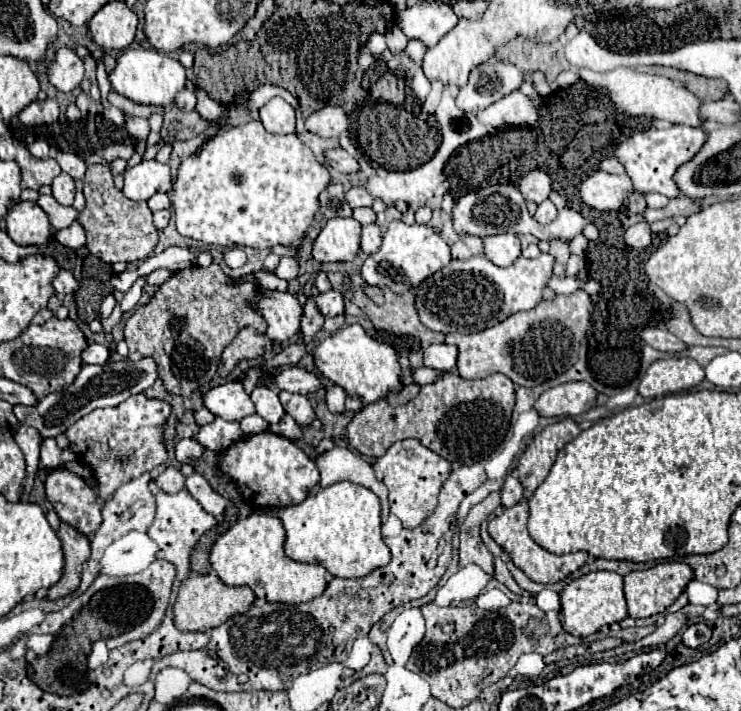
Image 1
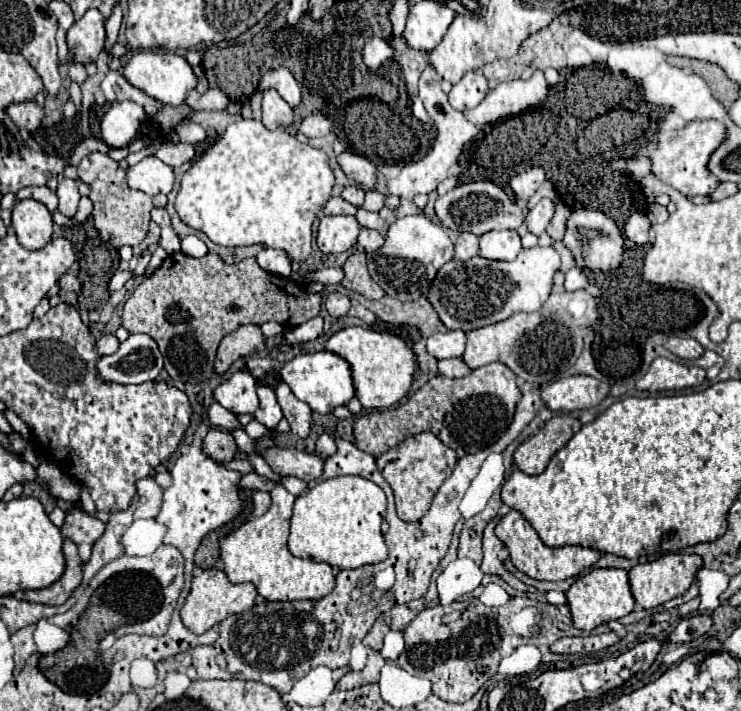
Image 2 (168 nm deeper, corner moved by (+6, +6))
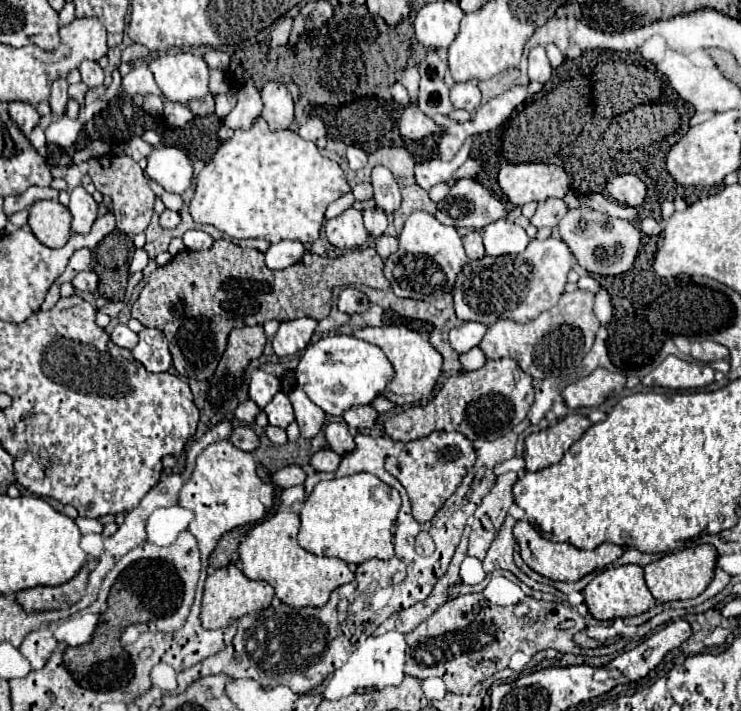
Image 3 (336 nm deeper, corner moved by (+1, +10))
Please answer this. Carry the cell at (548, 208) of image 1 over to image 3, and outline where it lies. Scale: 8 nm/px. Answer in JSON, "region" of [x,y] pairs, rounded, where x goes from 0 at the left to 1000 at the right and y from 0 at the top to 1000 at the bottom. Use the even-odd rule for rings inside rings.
{"region":[[[741,278],[741,281],[727,287],[722,304],[717,307],[717,315],[722,321],[735,321],[735,318],[749,321],[754,315],[754,309],[762,304],[762,298],[765,298],[765,290],[762,290],[760,281]]]}

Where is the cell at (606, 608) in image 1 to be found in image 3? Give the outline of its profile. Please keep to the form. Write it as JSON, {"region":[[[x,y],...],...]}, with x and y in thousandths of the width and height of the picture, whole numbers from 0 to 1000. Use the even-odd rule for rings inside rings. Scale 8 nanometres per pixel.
{"region":[[[860,793],[846,796],[825,796],[814,805],[808,805],[787,830],[789,850],[795,855],[795,864],[803,872],[827,872],[827,869],[846,869],[860,866],[865,861],[873,861],[884,852],[884,841],[879,838],[876,827],[868,816],[868,799]]]}

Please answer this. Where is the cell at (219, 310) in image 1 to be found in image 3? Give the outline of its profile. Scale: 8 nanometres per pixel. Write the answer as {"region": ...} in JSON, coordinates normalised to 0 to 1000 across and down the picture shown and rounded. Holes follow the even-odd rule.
{"region":[[[290,338],[282,352],[244,352],[228,371],[215,374],[179,425],[177,444],[193,459],[220,464],[228,478],[233,515],[244,529],[279,534],[290,523],[314,461],[412,444],[436,450],[447,433],[449,405],[479,399],[525,408],[525,397],[517,388],[517,366],[498,346],[457,363],[433,363],[412,354],[406,368],[382,380],[366,380],[358,374],[350,352],[323,349],[312,338]]]}

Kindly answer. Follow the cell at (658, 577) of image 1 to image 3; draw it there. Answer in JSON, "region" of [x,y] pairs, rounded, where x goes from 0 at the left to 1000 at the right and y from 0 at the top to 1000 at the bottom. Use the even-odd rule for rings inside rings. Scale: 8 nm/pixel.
{"region":[[[957,765],[941,768],[941,771],[916,774],[916,776],[903,776],[895,785],[889,785],[887,790],[879,790],[879,793],[873,793],[868,799],[870,802],[870,819],[873,819],[879,835],[881,835],[881,841],[887,847],[908,847],[908,844],[938,841],[960,819],[962,802],[965,802],[965,790],[968,790],[968,776]]]}

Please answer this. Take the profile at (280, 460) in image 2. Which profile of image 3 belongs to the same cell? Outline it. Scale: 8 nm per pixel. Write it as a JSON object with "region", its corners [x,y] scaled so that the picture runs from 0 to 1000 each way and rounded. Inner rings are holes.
{"region":[[[436,630],[436,633],[430,633],[430,636],[425,636],[425,639],[420,641],[417,653],[420,653],[422,661],[428,661],[428,664],[452,664],[455,655],[457,655],[457,647],[460,647],[457,639],[452,639],[452,636],[444,633],[444,630]]]}

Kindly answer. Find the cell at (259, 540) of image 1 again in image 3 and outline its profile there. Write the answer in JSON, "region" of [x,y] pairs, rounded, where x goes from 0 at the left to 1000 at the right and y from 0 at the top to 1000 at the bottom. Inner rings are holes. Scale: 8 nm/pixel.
{"region":[[[371,717],[358,731],[341,740],[341,745],[323,765],[323,796],[336,816],[358,816],[368,824],[371,838],[390,852],[439,852],[444,835],[476,816],[476,805],[457,785],[430,785],[412,776],[401,762],[404,723],[393,717]]]}

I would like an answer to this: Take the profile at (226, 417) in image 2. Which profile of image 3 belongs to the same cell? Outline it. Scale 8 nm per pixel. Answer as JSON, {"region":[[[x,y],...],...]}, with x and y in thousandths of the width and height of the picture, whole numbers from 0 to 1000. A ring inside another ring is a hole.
{"region":[[[331,563],[331,565],[325,565],[320,574],[317,574],[317,591],[323,591],[323,594],[331,594],[331,596],[341,596],[341,591],[344,591],[344,582],[350,579],[350,574],[344,571],[344,565],[339,565],[339,563]]]}

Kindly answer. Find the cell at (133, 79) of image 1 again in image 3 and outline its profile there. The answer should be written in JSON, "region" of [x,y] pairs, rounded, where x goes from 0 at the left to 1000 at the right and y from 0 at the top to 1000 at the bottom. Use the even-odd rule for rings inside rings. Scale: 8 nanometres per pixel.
{"region":[[[220,73],[201,87],[220,135],[231,143],[269,141],[282,132],[282,96],[274,79],[260,73]]]}

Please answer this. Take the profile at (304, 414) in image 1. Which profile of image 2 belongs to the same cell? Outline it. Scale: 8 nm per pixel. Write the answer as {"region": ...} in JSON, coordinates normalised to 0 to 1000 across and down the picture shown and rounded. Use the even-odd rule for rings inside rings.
{"region":[[[383,537],[375,540],[372,557],[375,557],[375,565],[381,571],[383,588],[391,594],[394,610],[402,613],[402,616],[413,616],[418,610],[418,599],[421,599],[421,577],[418,577],[418,571],[405,565],[394,554],[391,543],[383,540]]]}

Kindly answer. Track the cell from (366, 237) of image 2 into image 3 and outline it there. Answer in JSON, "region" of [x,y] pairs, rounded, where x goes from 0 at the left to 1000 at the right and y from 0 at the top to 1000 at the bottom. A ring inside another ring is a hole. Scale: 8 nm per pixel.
{"region":[[[514,329],[509,338],[506,338],[506,352],[514,363],[522,363],[525,357],[530,357],[536,352],[536,335],[530,332],[522,332],[522,329]]]}

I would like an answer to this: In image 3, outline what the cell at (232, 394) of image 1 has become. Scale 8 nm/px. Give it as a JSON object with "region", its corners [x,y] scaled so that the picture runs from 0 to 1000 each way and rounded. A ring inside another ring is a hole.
{"region":[[[341,520],[339,523],[339,537],[336,537],[336,560],[350,571],[358,574],[366,560],[377,551],[377,534],[355,520]]]}

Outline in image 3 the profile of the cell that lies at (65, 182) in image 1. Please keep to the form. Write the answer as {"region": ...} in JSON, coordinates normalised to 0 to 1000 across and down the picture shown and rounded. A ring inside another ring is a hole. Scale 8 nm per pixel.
{"region":[[[104,262],[96,267],[93,298],[96,298],[96,323],[115,329],[120,326],[123,315],[131,307],[131,284],[112,262]]]}

